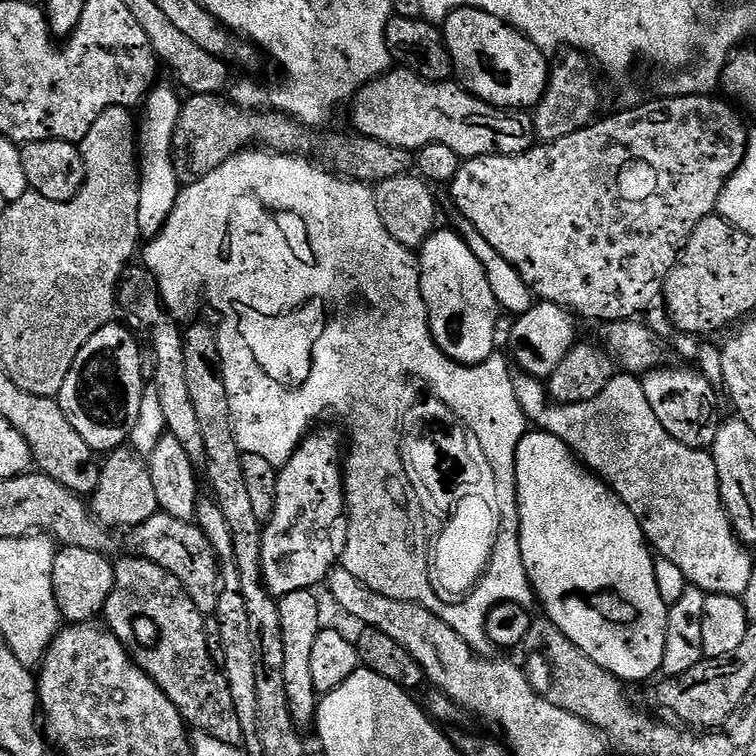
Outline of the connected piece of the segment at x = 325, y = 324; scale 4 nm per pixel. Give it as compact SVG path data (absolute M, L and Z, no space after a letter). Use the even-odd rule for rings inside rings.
M245 150L222 162L218 170L193 179L191 184L181 187L180 197L174 202L174 210L170 210L170 216L166 218L162 230L143 245L143 267L147 268L158 282L160 297L169 312L179 314L186 311L199 298L200 292L204 292L209 306L220 315L221 324L216 328L216 337L222 358L226 394L230 394L232 429L241 453L258 454L266 458L270 466L279 470L291 458L293 450L299 446L300 441L309 435L313 427L311 424L315 420L320 420L323 416L337 416L338 419L345 420L349 424L348 432L352 435L352 445L349 448L347 445L346 459L342 464L344 502L348 518L348 545L342 557L342 567L350 570L350 574L354 574L358 582L370 586L370 590L378 594L386 594L386 598L398 598L421 604L426 610L442 618L442 622L446 622L446 626L455 630L462 638L462 642L469 644L475 652L487 653L486 650L489 651L490 645L486 634L486 618L490 610L502 602L514 602L525 606L537 603L536 591L528 581L520 549L520 511L516 505L516 451L518 442L524 437L526 431L526 417L518 406L518 394L514 394L512 381L514 372L510 367L509 357L494 354L483 360L481 364L459 364L456 360L451 360L436 344L432 336L432 327L428 325L428 311L420 289L420 266L417 253L411 248L394 242L394 238L390 238L390 230L386 230L386 226L382 226L382 218L378 218L375 191L369 185L362 184L359 180L345 178L335 171L323 172L318 165L311 164L306 157L307 155L304 154L285 154L271 150ZM435 412L444 416L448 424L456 424L456 428L470 426L474 430L474 438L478 438L478 446L482 446L486 458L494 466L494 490L498 497L498 514L500 515L498 538L494 542L492 557L488 559L488 566L483 576L476 581L467 596L455 602L440 599L430 586L428 577L430 553L435 549L435 545L439 544L446 531L447 523L450 522L454 510L458 509L461 503L460 500L454 500L444 508L436 506L436 502L430 500L430 496L420 484L424 474L436 474L436 478L438 476L448 478L452 474L452 464L448 464L452 456L448 456L448 452L440 448L440 440L436 440L436 429L430 426Z

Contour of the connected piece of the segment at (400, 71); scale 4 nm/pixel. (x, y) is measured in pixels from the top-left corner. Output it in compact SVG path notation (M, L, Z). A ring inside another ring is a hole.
M399 66L393 67L382 76L377 76L366 86L362 86L356 91L356 95L350 101L350 109L352 108L352 124L357 133L361 136L368 136L371 140L378 142L386 142L386 146L394 146L395 148L406 148L409 150L418 150L422 146L430 146L431 144L441 144L442 146L450 146L450 150L454 150L454 154L458 154L462 158L471 158L474 156L517 156L523 152L529 152L536 147L538 137L536 134L536 124L533 122L531 115L524 110L513 110L511 108L499 108L493 104L488 104L485 100L480 100L477 96L472 95L467 88L456 82L437 82L434 80L424 80L418 74L414 74L408 68Z

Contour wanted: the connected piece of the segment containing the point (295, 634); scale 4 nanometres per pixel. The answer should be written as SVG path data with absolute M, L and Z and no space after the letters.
M294 590L294 594L286 594L278 600L282 618L282 679L286 686L286 702L290 704L290 714L298 726L311 725L316 718L318 693L314 690L314 681L310 671L310 655L322 627L320 600L315 596L316 594L312 590Z

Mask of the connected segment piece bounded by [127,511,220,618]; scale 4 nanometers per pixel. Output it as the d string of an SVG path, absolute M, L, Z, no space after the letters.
M158 511L146 522L127 533L128 544L133 553L145 556L150 562L162 566L162 570L170 570L178 582L182 582L182 590L190 594L190 602L198 606L200 613L208 618L215 613L220 593L220 562L217 560L206 534L191 520L179 520L170 514Z

